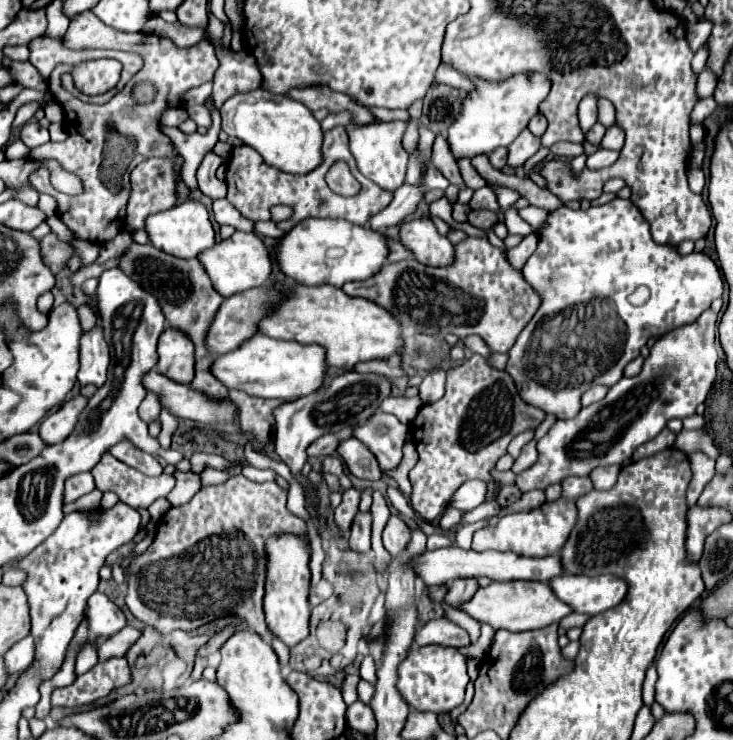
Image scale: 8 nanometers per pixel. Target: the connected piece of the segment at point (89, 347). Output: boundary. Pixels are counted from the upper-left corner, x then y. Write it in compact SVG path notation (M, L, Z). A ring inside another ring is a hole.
M95 326L93 332L81 336L81 352L79 352L79 384L101 388L107 380L109 366L109 348L101 338L101 326Z

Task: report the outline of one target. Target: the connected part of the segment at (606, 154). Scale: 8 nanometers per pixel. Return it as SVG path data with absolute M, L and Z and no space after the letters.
M597 150L595 154L591 154L587 158L587 168L597 170L597 168L611 166L611 164L615 164L617 158L619 158L619 152L615 152L615 150Z

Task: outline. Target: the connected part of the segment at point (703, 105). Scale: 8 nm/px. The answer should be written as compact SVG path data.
M713 97L705 98L705 100L699 100L697 104L695 104L695 108L693 108L693 112L691 112L691 120L693 122L703 122L713 110L715 110L715 100Z

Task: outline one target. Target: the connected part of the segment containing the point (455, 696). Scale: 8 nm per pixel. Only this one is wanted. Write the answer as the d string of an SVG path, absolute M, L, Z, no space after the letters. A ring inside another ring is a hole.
M435 644L421 648L413 646L413 652L409 652L409 660L401 662L397 688L401 688L401 696L405 696L405 700L413 708L421 712L443 714L443 712L451 712L455 706L463 702L467 682L469 682L467 658L457 648Z

